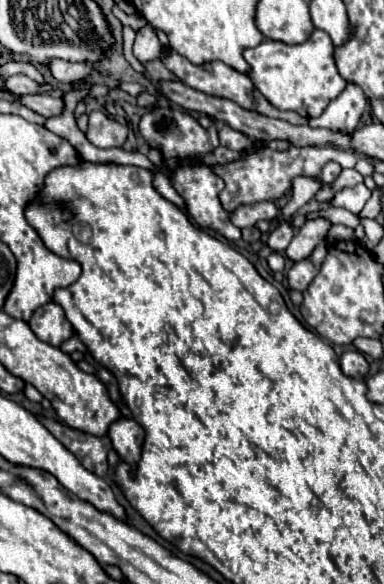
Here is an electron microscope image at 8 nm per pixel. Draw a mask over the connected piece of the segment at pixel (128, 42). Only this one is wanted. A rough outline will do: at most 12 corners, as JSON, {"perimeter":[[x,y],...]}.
{"perimeter":[[123,27],[123,53],[128,63],[145,72],[145,66],[135,60],[132,52],[136,32]]}

